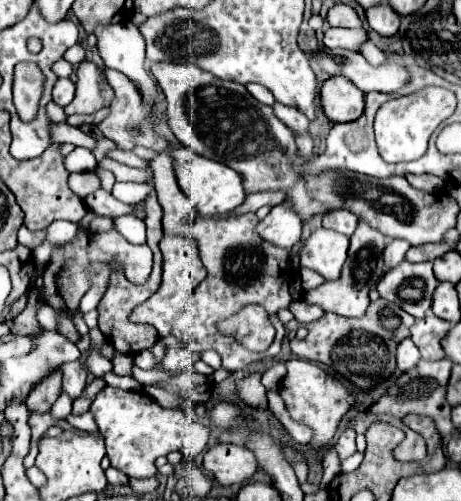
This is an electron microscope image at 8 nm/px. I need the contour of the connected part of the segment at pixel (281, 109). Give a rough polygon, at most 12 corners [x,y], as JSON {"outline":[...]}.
{"outline":[[272,106],[294,136],[308,134],[308,120],[296,108]]}

